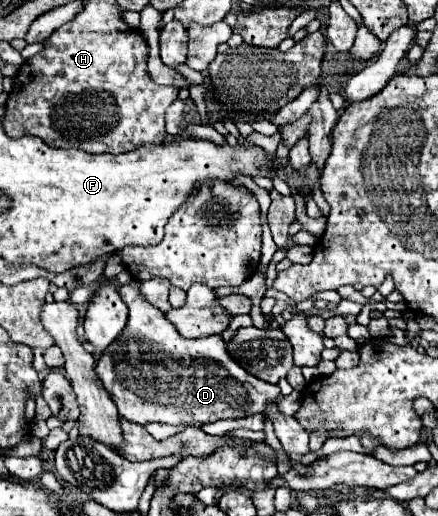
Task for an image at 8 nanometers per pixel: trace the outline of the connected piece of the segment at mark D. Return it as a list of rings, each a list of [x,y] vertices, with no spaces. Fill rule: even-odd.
[[[130,281],[126,285],[120,287],[120,295],[124,299],[124,303],[130,309],[128,315],[128,323],[124,327],[124,331],[120,333],[120,337],[108,345],[108,349],[100,355],[98,363],[96,363],[96,373],[100,377],[100,381],[104,383],[106,391],[110,391],[110,385],[114,387],[114,393],[110,393],[112,401],[118,407],[118,415],[138,423],[138,425],[146,425],[146,423],[168,423],[168,425],[186,425],[186,423],[212,423],[218,419],[238,419],[238,417],[246,417],[252,413],[262,413],[264,407],[270,401],[278,401],[280,397],[280,389],[278,385],[270,385],[254,375],[250,375],[246,369],[242,369],[228,353],[226,343],[222,341],[220,335],[214,337],[204,337],[204,339],[186,339],[182,337],[178,331],[174,335],[174,331],[170,327],[174,327],[160,309],[156,309],[154,305],[150,305],[142,295],[140,295],[140,281]],[[158,349],[164,349],[166,355],[170,355],[172,359],[182,359],[182,357],[192,357],[192,377],[172,377],[172,361],[166,359],[164,353],[160,353]]]

